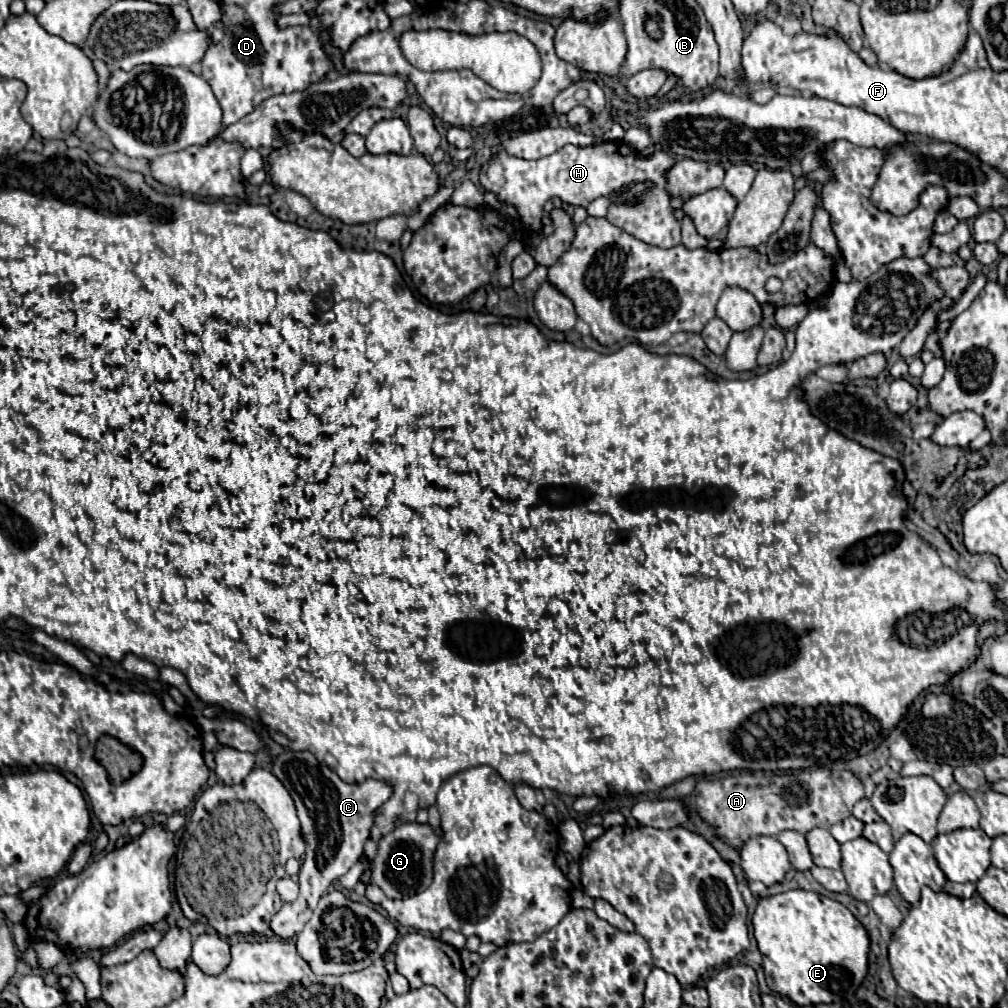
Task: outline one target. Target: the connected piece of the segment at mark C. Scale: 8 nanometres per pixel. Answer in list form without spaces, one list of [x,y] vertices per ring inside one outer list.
[[[284,750],[278,754],[272,764],[272,774],[290,792],[302,826],[302,838],[306,842],[306,852],[298,874],[300,896],[296,902],[284,904],[282,910],[278,910],[270,920],[272,932],[278,938],[288,940],[296,936],[310,920],[320,896],[328,892],[332,880],[346,874],[362,858],[364,844],[370,838],[370,830],[374,826],[374,814],[392,796],[392,786],[374,778],[368,778],[360,784],[344,782],[336,772],[332,772],[326,764],[320,764],[314,754],[306,750]]]

